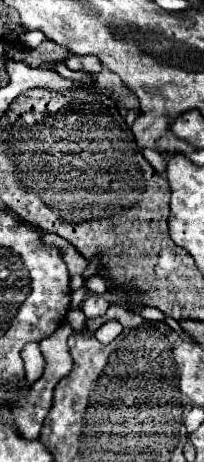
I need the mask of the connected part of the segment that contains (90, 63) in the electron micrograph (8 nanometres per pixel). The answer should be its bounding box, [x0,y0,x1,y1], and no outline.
[65,54,101,72]

